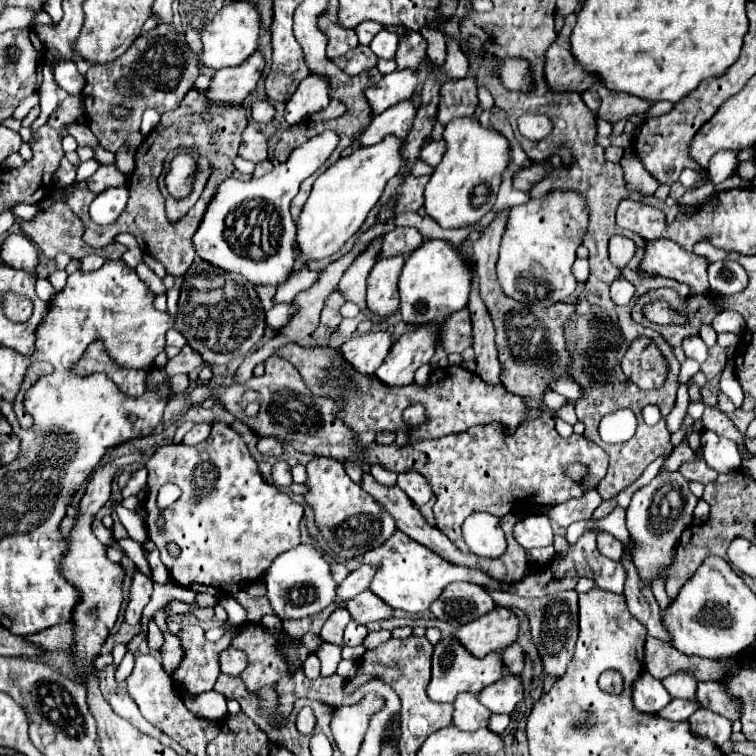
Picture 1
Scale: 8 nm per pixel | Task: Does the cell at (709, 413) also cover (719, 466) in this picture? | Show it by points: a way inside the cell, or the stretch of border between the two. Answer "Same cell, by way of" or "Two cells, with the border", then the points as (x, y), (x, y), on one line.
Two cells, with the border (705, 430), (711, 430), (712, 432), (715, 432), (717, 435), (733, 440), (734, 444), (736, 444), (736, 446), (738, 447), (741, 459)

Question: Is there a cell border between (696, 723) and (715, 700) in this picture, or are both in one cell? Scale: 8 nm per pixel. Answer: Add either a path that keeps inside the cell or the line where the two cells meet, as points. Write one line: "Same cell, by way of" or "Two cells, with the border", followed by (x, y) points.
Two cells, with the border (701, 707), (710, 709), (712, 712), (716, 712), (716, 714), (724, 716), (724, 718), (727, 718), (728, 720), (731, 720), (733, 722)

